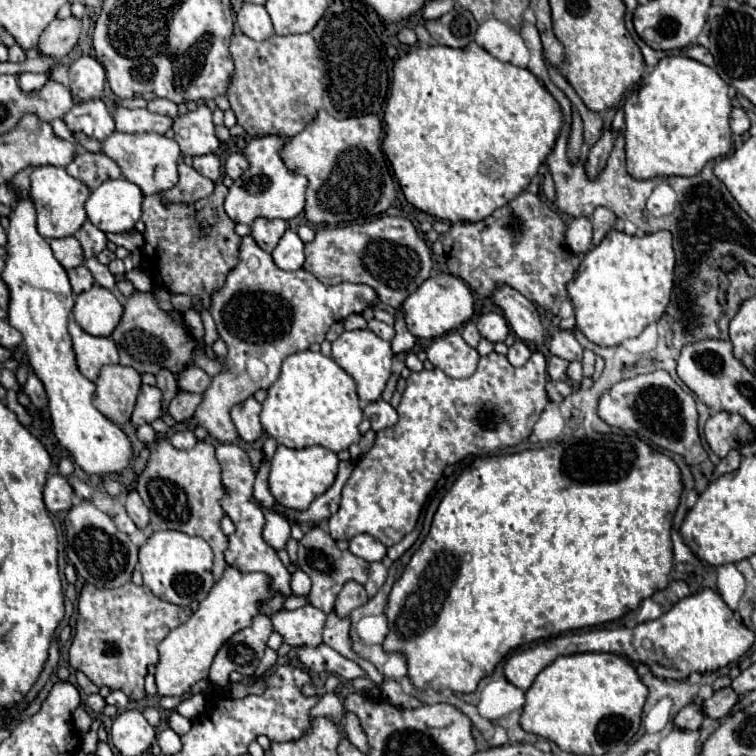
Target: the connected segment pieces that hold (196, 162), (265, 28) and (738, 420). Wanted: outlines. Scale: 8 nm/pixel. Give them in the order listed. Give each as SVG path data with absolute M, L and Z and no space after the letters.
M207 154L207 156L197 156L191 160L191 166L203 174L205 178L217 182L221 176L221 160L215 154Z
M243 4L237 12L237 24L241 32L253 40L267 40L269 36L273 36L273 24L265 6Z
M719 412L705 424L705 440L719 458L725 458L729 450L747 444L753 438L753 432L755 430L739 414Z

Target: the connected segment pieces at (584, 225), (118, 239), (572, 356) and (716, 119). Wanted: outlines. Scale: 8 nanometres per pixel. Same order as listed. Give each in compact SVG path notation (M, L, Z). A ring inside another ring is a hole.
M585 216L573 218L571 224L567 226L567 232L565 232L567 244L575 254L585 254L591 248L591 236L593 236L591 222Z
M133 230L133 232L123 232L123 234L107 234L107 238L117 244L117 246L123 246L127 248L131 254L141 254L143 252L143 236Z
M557 330L557 334L551 336L549 350L551 350L551 354L555 354L563 360L569 360L569 362L583 360L583 346L575 340L573 332L569 332L569 330Z
M687 56L663 58L641 82L635 102L625 100L627 172L635 180L655 176L697 176L709 160L731 150L731 100L721 76ZM729 132L729 146L727 146Z

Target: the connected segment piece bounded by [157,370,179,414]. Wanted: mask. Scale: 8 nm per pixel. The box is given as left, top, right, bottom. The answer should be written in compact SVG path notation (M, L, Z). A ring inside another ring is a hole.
M161 370L157 374L157 388L163 392L163 414L167 414L167 404L175 398L177 394L177 380L169 370Z

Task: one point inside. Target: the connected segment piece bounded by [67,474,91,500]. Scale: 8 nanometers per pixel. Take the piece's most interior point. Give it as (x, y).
(81, 489)

